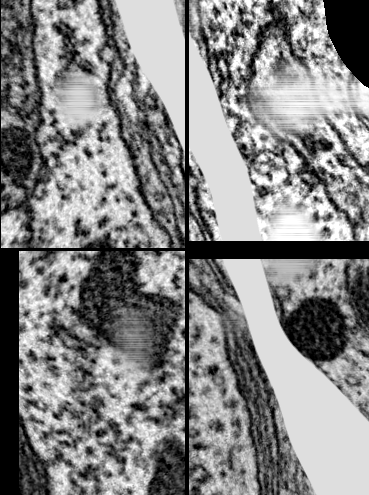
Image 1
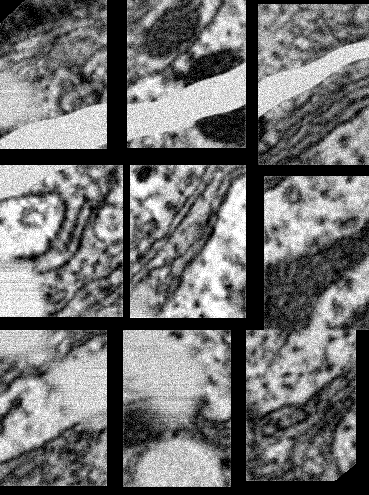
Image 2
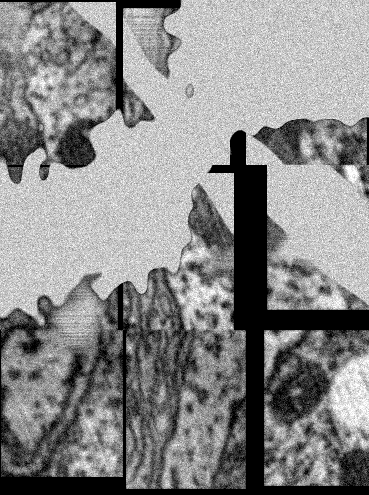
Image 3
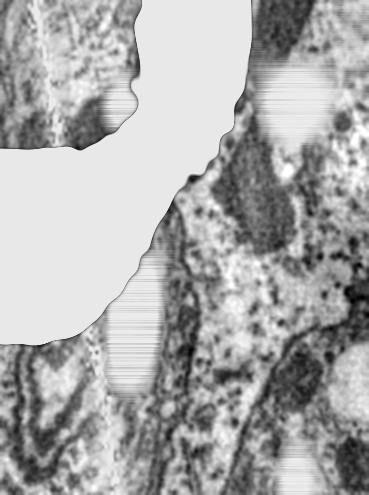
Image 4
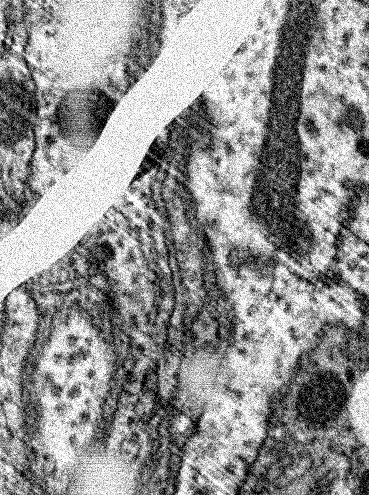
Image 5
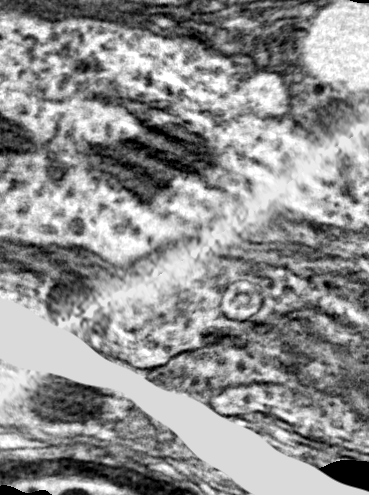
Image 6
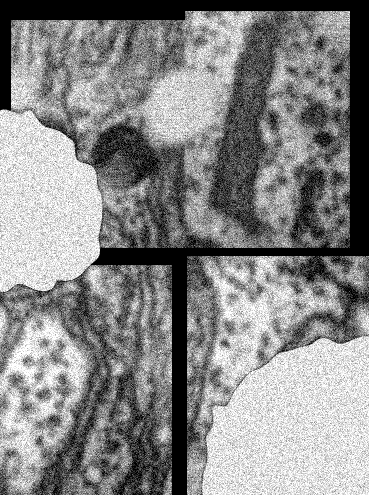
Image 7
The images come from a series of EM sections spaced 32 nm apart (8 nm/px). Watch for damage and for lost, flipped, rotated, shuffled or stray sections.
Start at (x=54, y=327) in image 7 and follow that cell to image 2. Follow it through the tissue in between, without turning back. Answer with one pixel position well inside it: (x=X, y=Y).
(x=18, y=229)

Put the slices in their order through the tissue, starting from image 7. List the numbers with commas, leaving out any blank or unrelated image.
7, 5, 3, 2, 4, 6, 1

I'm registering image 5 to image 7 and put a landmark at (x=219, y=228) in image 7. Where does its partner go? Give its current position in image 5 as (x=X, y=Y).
(x=261, y=236)

